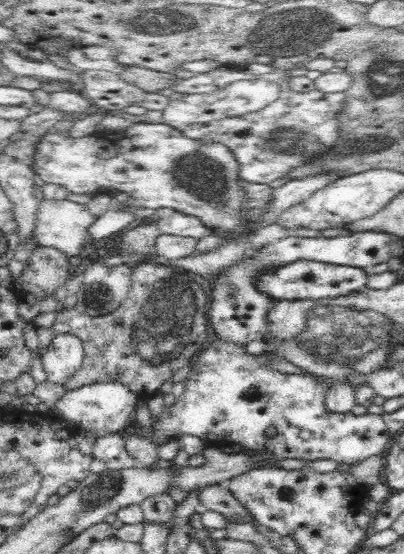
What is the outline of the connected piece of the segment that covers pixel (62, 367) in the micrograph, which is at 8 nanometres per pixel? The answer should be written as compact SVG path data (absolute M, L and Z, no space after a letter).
M57 335L54 336L52 343L42 350L42 354L41 360L47 381L65 385L67 380L82 367L83 343L76 335Z

